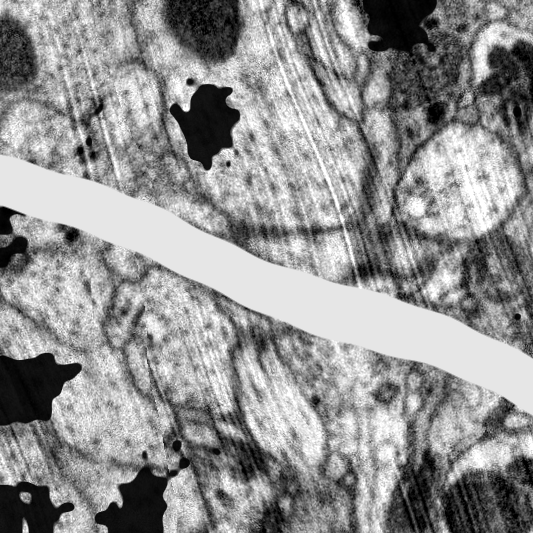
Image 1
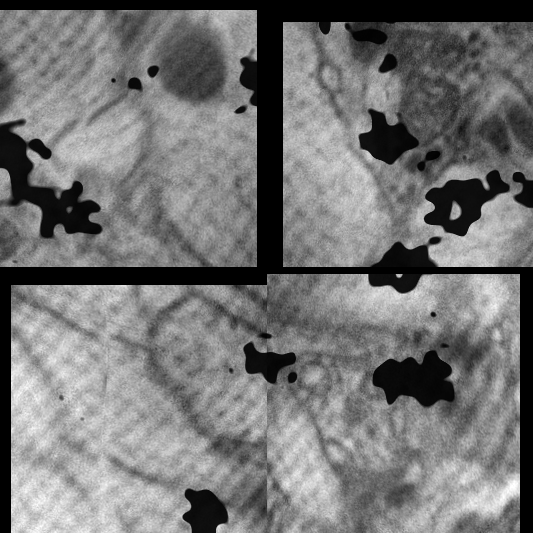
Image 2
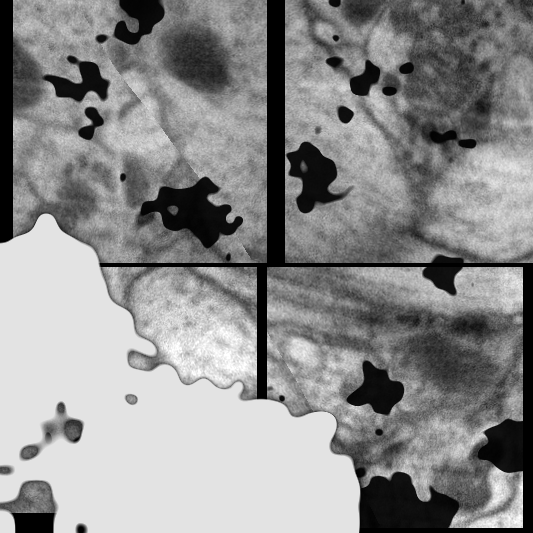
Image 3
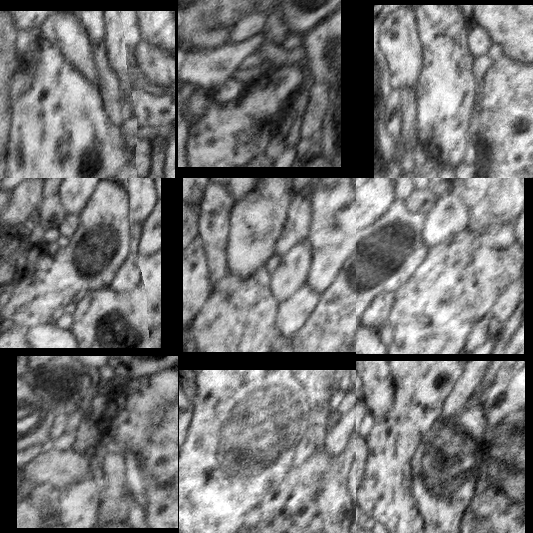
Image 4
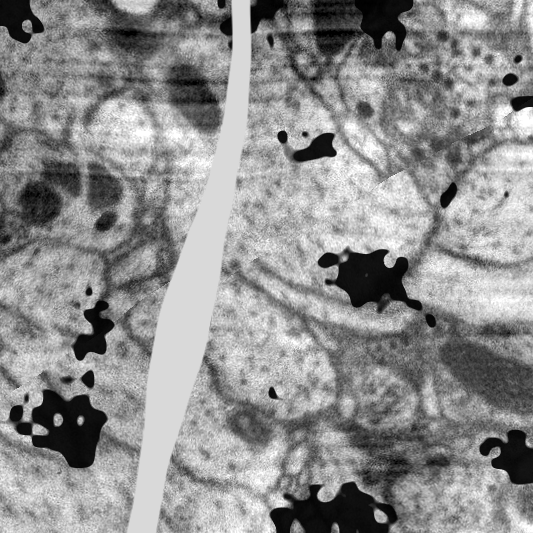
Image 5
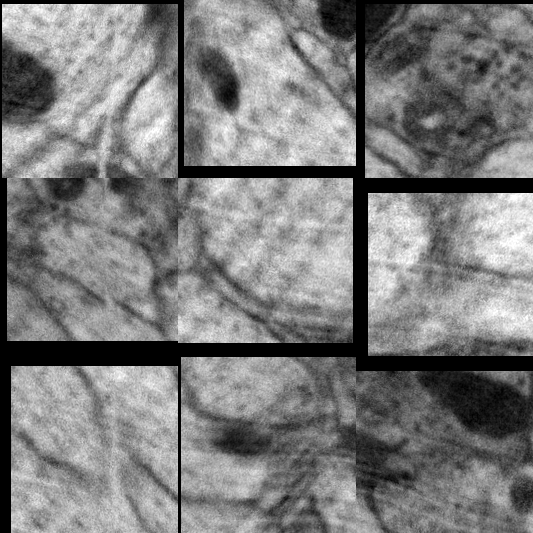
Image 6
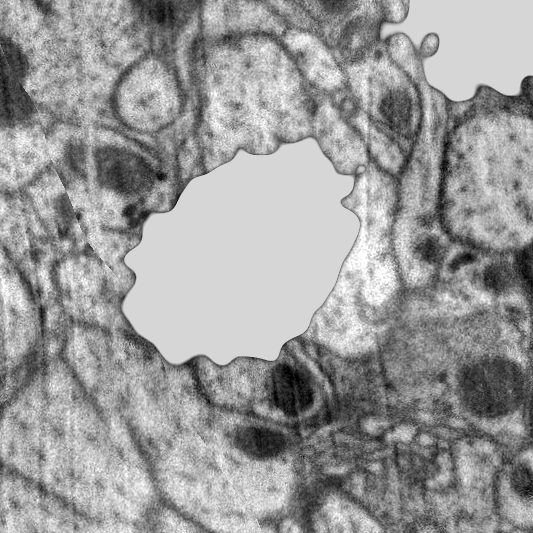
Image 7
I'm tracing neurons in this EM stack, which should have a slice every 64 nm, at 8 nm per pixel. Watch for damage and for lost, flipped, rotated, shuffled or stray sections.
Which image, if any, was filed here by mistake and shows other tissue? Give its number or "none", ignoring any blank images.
4

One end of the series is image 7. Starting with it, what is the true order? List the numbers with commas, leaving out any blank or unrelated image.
7, 6, 5, 3, 2, 1

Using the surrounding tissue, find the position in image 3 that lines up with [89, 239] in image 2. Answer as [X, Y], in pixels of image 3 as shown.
[135, 231]

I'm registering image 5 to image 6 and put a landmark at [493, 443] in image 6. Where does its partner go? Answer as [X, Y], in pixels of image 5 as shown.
[520, 422]

